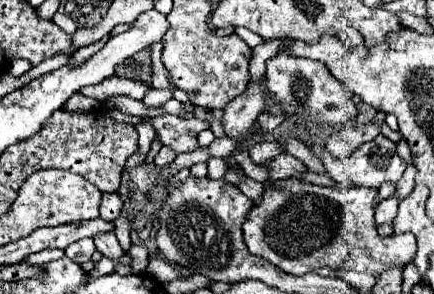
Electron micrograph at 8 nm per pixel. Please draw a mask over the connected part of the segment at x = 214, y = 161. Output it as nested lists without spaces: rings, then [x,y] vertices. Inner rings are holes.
[[[211,158],[209,162],[207,162],[207,166],[209,166],[209,178],[219,178],[219,180],[223,180],[223,176],[227,174],[227,164],[225,164],[225,160],[221,160],[221,158]]]

